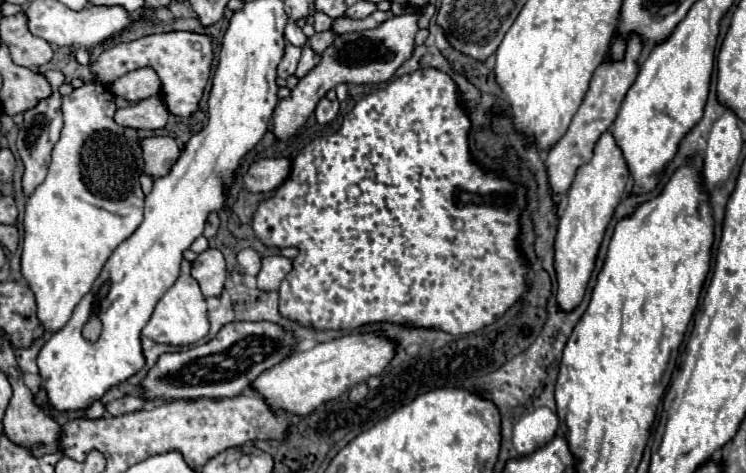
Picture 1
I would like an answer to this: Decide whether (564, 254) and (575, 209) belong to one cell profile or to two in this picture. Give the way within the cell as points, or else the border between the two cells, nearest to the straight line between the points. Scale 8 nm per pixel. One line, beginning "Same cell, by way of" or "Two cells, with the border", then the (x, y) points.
Same cell, by way of (564, 248)

